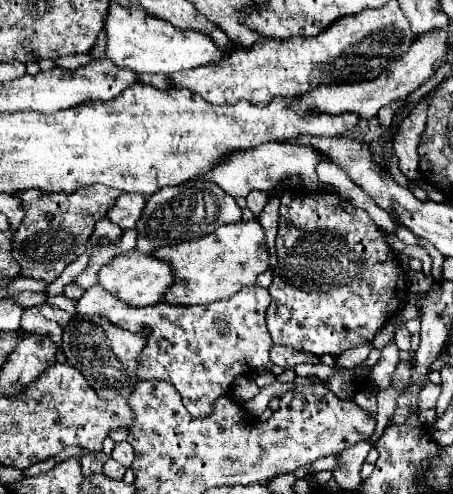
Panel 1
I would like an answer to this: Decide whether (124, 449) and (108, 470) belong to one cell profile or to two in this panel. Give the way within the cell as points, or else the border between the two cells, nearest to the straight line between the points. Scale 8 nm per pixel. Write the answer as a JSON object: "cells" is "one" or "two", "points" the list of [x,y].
{"cells":"two","points":[[111,457],[116,462],[119,462],[124,468],[126,468],[126,470]]}

